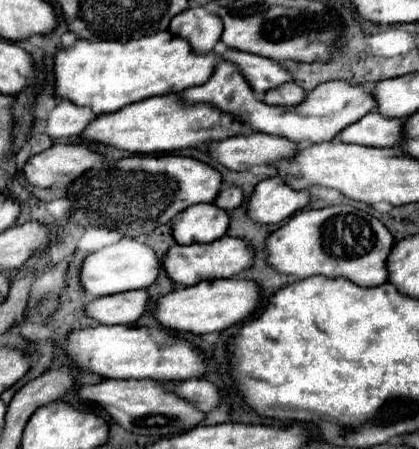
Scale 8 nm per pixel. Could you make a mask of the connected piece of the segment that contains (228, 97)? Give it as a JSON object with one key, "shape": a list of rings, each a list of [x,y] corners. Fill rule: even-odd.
{"shape":[[[219,61],[215,65],[215,71],[209,77],[209,81],[205,81],[203,85],[197,85],[197,87],[189,87],[179,95],[181,103],[185,103],[185,105],[209,103],[209,105],[221,109],[223,113],[237,117],[251,131],[279,135],[279,137],[285,137],[297,145],[313,145],[313,143],[331,141],[339,131],[345,129],[345,125],[359,121],[361,115],[367,115],[369,111],[375,109],[375,99],[369,95],[371,93],[369,87],[349,85],[347,81],[321,83],[297,106],[273,107],[255,99],[253,89],[249,87],[249,83],[245,83],[243,75],[237,71],[239,69],[235,65],[231,65],[227,61]]]}

